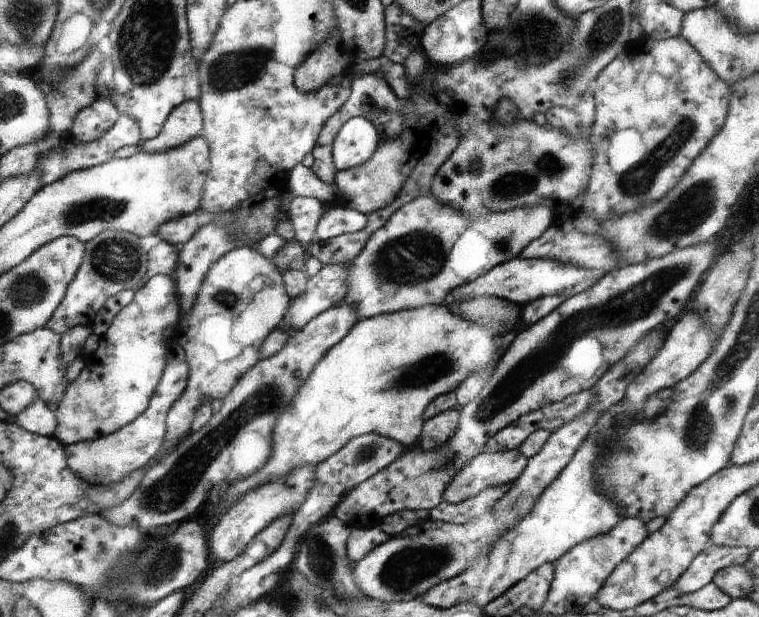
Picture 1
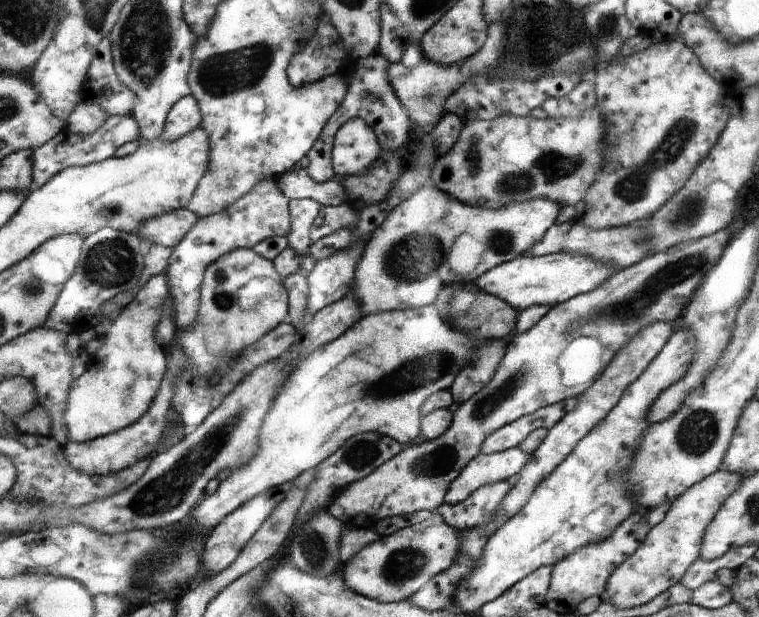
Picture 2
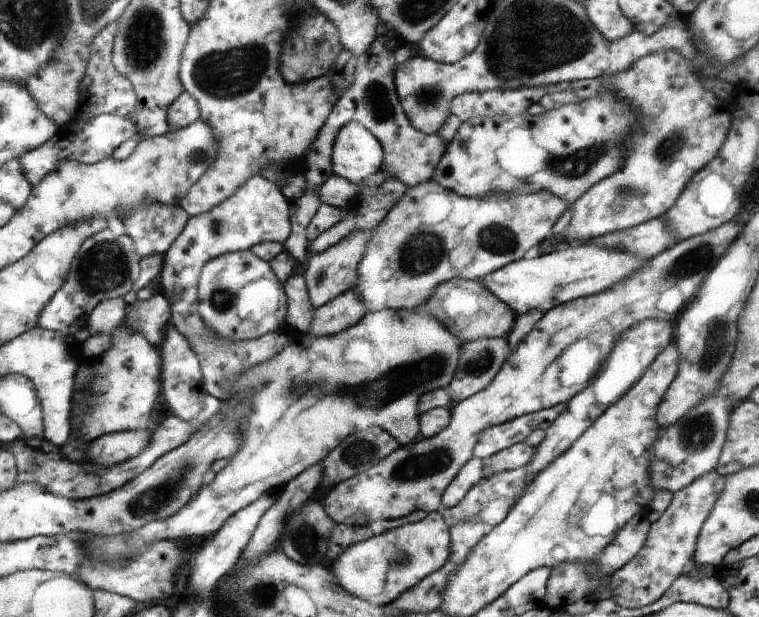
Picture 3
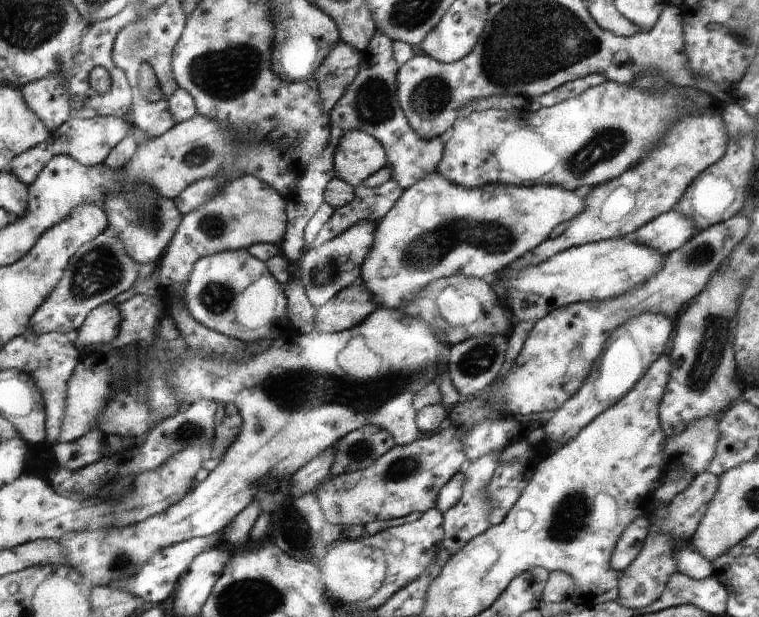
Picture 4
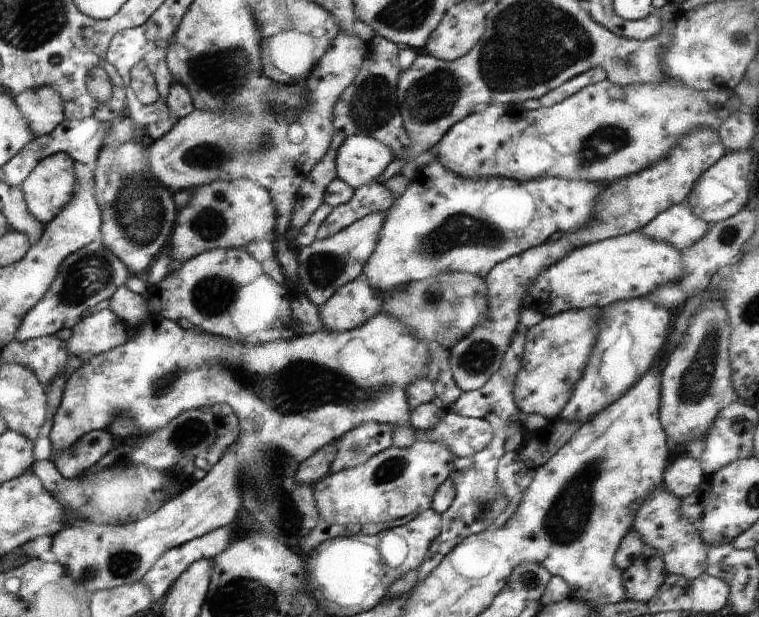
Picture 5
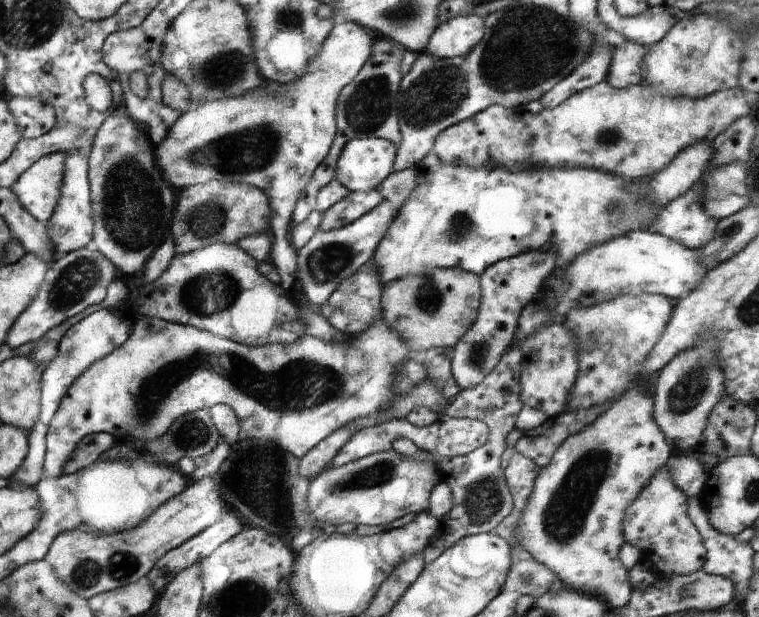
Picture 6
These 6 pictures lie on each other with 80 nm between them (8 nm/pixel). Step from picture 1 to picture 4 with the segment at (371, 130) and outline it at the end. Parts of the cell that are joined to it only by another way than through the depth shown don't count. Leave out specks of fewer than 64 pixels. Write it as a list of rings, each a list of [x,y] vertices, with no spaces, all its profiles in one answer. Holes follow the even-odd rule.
[[[349,130],[340,139],[334,154],[336,177],[353,187],[387,166],[385,147],[366,131]]]

